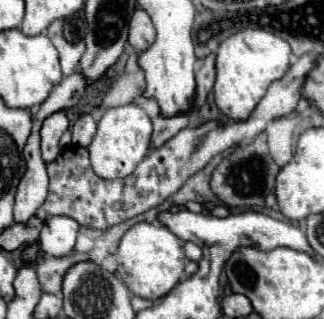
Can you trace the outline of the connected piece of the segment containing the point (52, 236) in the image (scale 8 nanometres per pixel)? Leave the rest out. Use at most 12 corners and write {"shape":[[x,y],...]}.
{"shape":[[68,216],[44,222],[40,248],[50,256],[74,250],[78,222]]}

